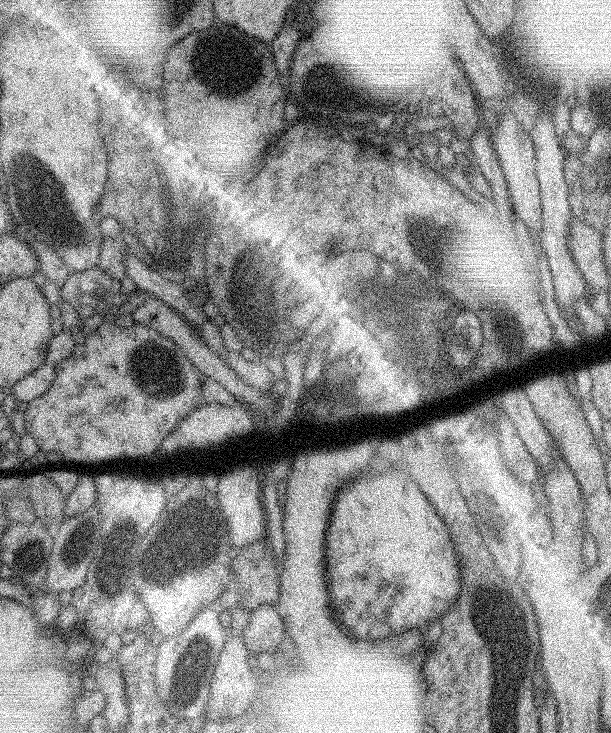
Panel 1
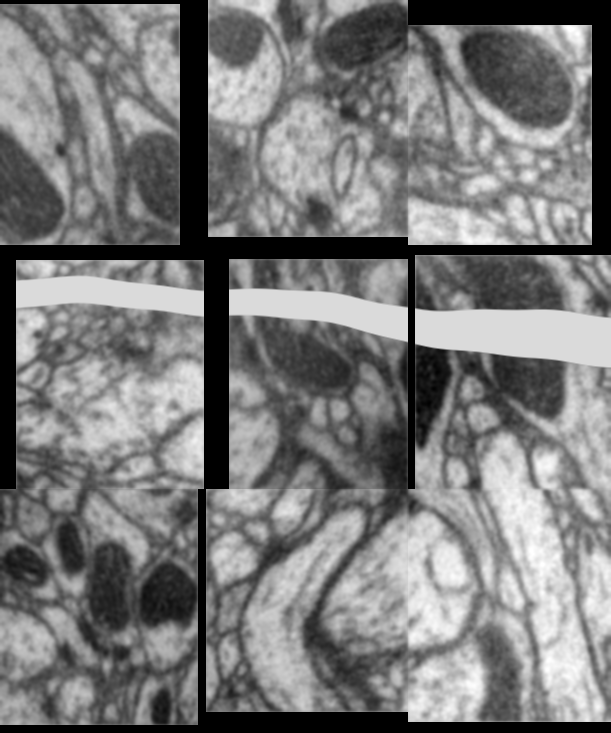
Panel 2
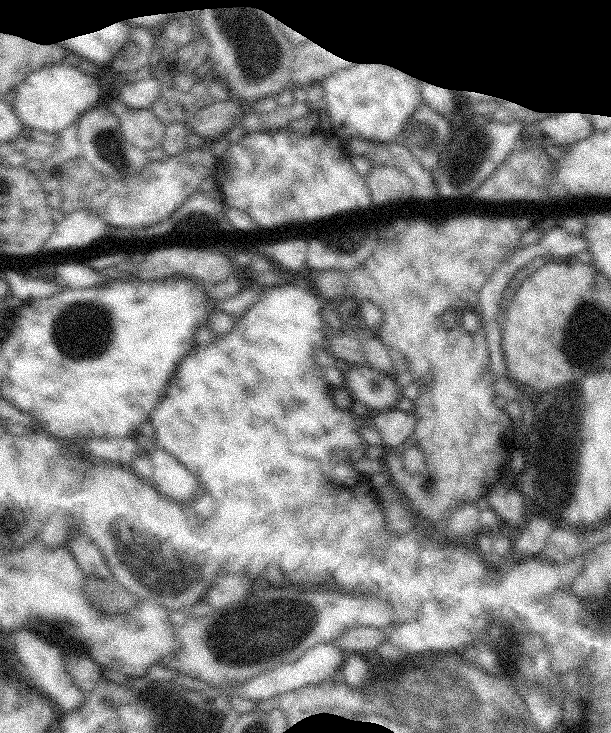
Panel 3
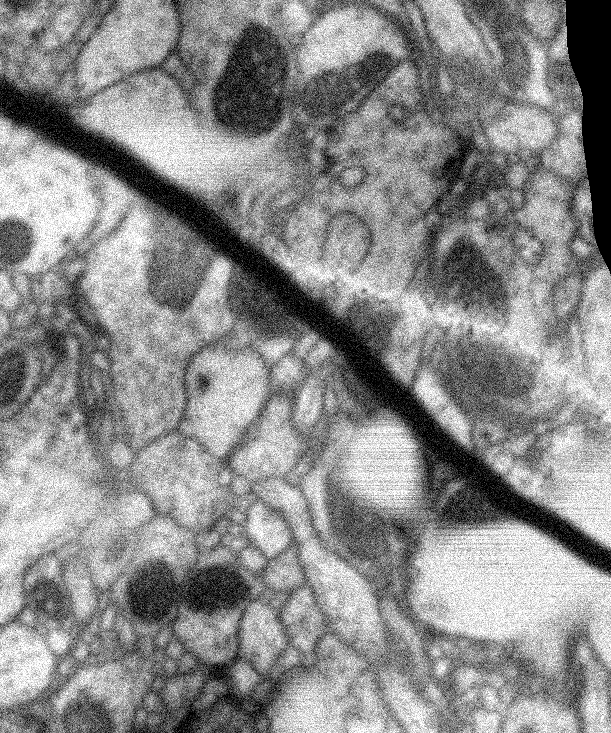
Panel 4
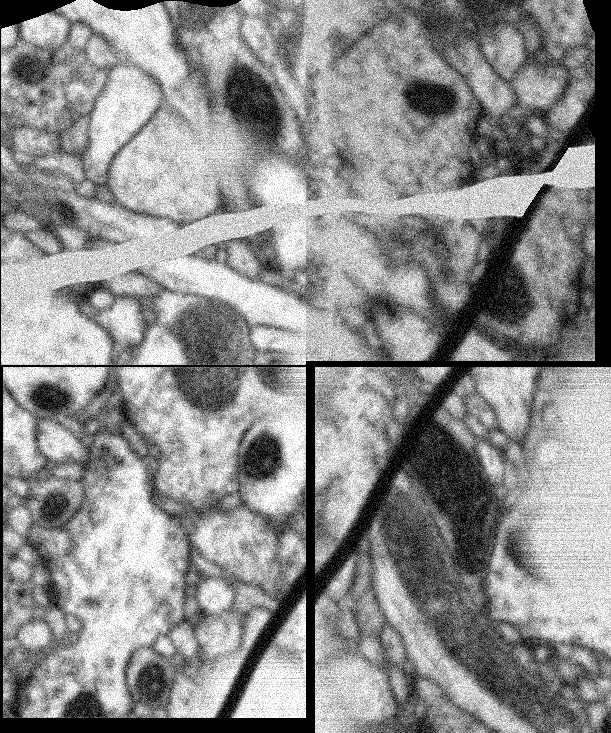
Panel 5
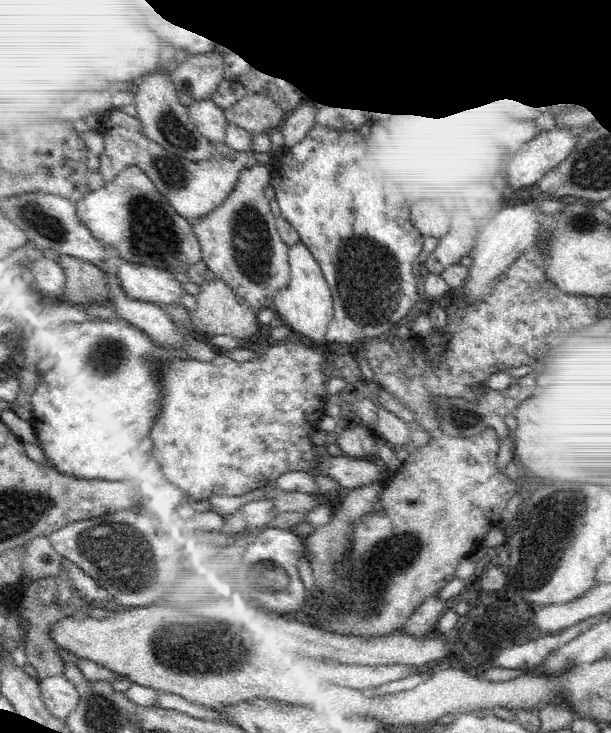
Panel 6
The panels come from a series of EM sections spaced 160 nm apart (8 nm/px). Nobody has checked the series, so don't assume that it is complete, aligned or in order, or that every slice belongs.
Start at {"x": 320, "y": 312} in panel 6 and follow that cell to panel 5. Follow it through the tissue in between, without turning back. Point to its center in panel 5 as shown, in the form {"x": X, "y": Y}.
{"x": 277, "y": 455}

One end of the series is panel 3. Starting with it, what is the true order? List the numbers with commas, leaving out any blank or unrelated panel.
3, 6, 1, 2, 4, 5

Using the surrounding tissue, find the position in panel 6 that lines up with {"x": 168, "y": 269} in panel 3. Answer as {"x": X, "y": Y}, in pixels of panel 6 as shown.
{"x": 206, "y": 299}

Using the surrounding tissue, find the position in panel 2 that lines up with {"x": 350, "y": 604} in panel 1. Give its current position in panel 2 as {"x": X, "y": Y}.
{"x": 308, "y": 628}

